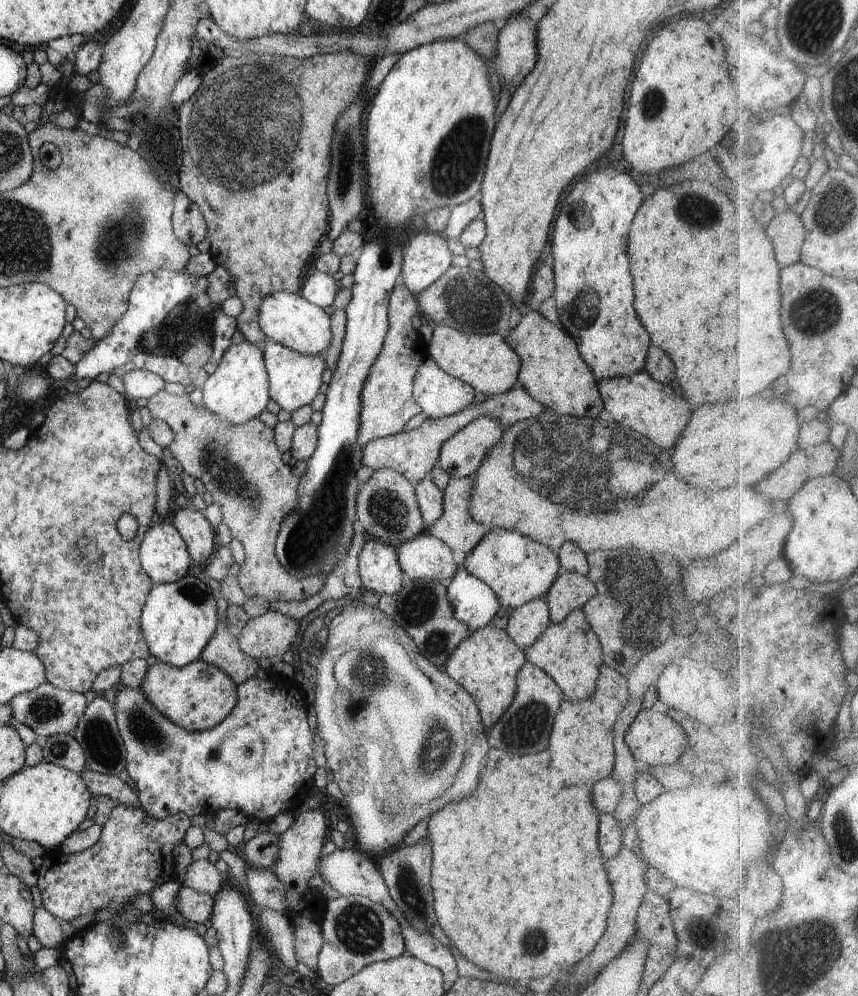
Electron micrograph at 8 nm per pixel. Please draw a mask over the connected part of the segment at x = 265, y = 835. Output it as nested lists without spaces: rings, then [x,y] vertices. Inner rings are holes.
[[[268,830],[242,844],[246,863],[261,869],[272,866],[278,860],[279,836]]]

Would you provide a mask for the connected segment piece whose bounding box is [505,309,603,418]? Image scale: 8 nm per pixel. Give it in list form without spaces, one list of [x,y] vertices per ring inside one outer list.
[[[530,309],[522,315],[518,325],[505,337],[505,341],[521,358],[517,380],[534,400],[559,415],[598,418],[598,413],[603,409],[597,387],[598,380],[582,360],[575,340],[556,321],[550,322],[540,311]]]

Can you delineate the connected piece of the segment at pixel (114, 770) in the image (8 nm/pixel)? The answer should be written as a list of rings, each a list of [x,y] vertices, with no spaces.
[[[97,695],[88,704],[73,731],[70,731],[69,734],[82,747],[88,769],[97,773],[114,776],[119,775],[126,768],[125,746],[120,736],[119,728],[117,727],[115,710],[113,705],[104,696]]]

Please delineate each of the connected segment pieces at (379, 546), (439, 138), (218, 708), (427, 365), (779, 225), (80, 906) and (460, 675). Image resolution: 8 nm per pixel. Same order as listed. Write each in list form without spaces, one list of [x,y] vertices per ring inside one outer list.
[[[367,538],[358,556],[362,590],[396,594],[404,585],[397,549],[378,539]]]
[[[462,38],[439,40],[429,45],[419,46],[402,54],[402,57],[392,66],[385,79],[377,88],[375,95],[369,100],[364,110],[364,142],[365,142],[365,184],[363,190],[370,200],[372,212],[380,228],[402,228],[410,225],[414,216],[426,216],[428,211],[440,207],[455,207],[470,200],[478,190],[484,174],[484,162],[488,156],[488,144],[494,132],[494,110],[496,102],[490,92],[490,72],[494,72],[490,63],[474,52]]]
[[[202,659],[180,668],[157,661],[147,668],[140,690],[167,719],[188,732],[214,728],[237,703],[237,684],[224,671]]]
[[[430,356],[422,361],[413,382],[413,399],[427,419],[454,415],[472,404],[476,391],[445,373]]]
[[[790,210],[780,212],[767,231],[775,240],[781,265],[787,267],[801,261],[807,241],[807,226],[802,214]]]
[[[123,803],[117,805],[108,822],[102,826],[100,838],[95,845],[82,852],[72,853],[66,862],[58,862],[48,854],[43,856],[43,863],[37,870],[37,887],[41,892],[44,908],[60,920],[71,921],[92,912],[99,912],[103,917],[116,913],[119,908],[126,909],[133,905],[148,907],[149,894],[162,882],[174,880],[172,852],[176,844],[184,841],[185,832],[190,826],[191,817],[184,814],[158,820],[151,818],[142,807]]]
[[[492,623],[472,631],[468,638],[456,645],[454,652],[443,664],[444,672],[465,688],[474,699],[487,730],[507,711],[517,689],[517,674],[524,666],[524,651],[505,630]]]

